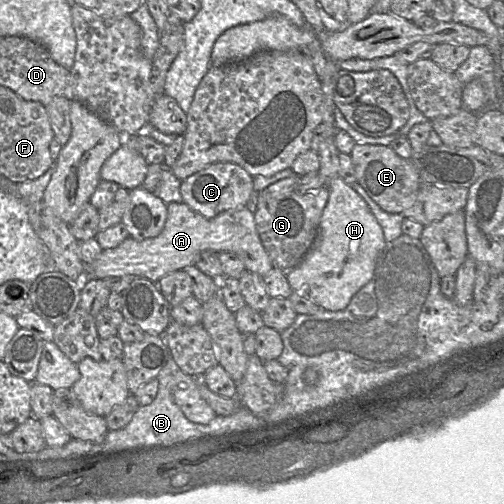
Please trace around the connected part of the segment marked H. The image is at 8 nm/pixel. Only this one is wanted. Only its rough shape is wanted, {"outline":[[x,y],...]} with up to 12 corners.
{"outline":[[327,182],[317,236],[286,273],[293,291],[344,310],[386,245],[365,200]]}

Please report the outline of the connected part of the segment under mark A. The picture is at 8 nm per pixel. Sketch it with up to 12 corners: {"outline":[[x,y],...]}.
{"outline":[[167,205],[158,236],[103,250],[87,274],[158,282],[204,250],[273,268],[248,206],[206,218]]}

